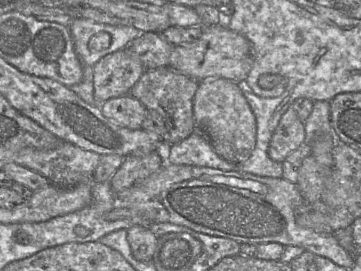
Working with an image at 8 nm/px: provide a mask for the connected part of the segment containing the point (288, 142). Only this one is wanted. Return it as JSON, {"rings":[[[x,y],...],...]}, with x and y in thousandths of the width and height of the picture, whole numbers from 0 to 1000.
{"rings":[[[809,387],[787,417],[745,528],[745,579],[784,601],[792,579],[825,550],[845,517],[842,454]]]}

